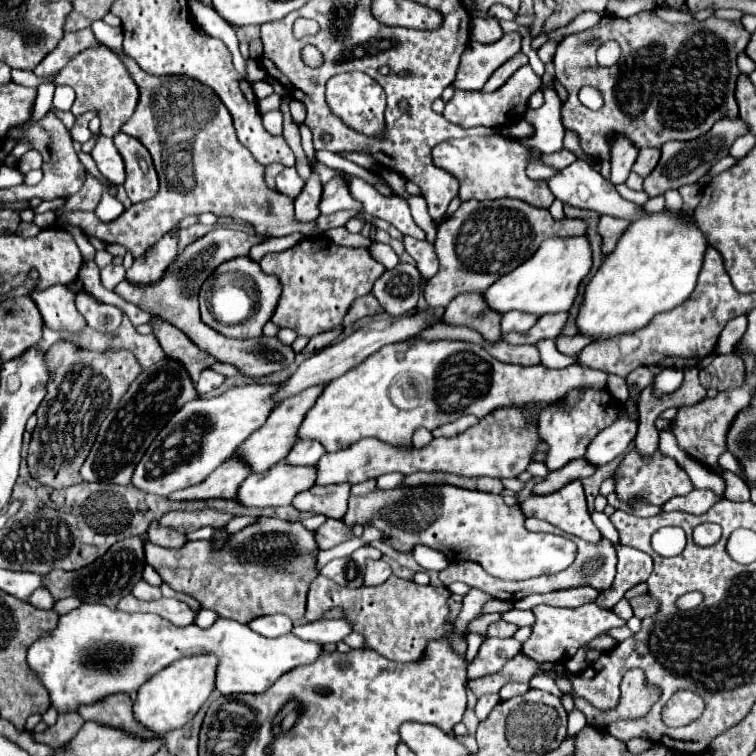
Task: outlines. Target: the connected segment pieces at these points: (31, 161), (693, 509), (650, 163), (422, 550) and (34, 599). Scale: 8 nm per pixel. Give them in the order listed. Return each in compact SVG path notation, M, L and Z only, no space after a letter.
M30 149L30 151L26 151L26 153L22 155L20 163L22 163L22 173L28 173L28 171L32 171L32 169L40 169L40 165L42 165L42 155L40 155L38 151Z
M692 489L688 495L684 497L674 497L672 501L668 501L662 511L686 511L692 515L704 515L716 501L722 501L722 495L716 495L712 489Z
M640 149L632 171L638 173L640 177L646 177L656 167L658 159L660 159L660 151L658 149Z
M416 545L412 551L410 551L410 555L414 557L414 561L418 563L418 565L422 565L424 569L434 569L434 571L442 571L442 569L446 569L448 565L450 565L450 561L448 561L448 557L444 557L444 553L440 553L440 551L436 551L436 549L426 549L424 545Z
M44 587L44 589L36 589L36 593L32 593L32 597L30 599L26 599L30 605L34 605L34 607L38 607L38 609L50 609L52 605L54 605L54 599L52 599L52 595L48 593L48 589Z

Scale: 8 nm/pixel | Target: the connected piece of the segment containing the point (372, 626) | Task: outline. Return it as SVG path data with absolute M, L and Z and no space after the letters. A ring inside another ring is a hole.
M318 575L308 591L308 607L306 621L322 619L334 607L344 611L344 619L352 621L352 631L364 637L364 647L374 649L392 661L416 661L422 657L422 651L430 639L438 639L450 631L448 617L448 601L450 591L446 587L432 585L416 585L410 579L400 579L396 575L388 577L382 585L376 587L338 587L334 581ZM402 653L402 655L394 655Z

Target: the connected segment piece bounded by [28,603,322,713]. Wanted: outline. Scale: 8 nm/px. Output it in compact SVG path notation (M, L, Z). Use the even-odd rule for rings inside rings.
M82 603L78 609L62 615L56 629L44 633L28 649L28 665L38 675L40 683L50 693L50 705L58 713L78 711L80 705L92 705L114 693L138 691L152 675L182 657L194 657L212 653L218 657L216 691L222 695L234 693L262 693L280 675L294 667L314 663L322 647L312 641L302 641L292 633L282 637L264 637L252 631L248 625L232 619L216 619L208 629L202 627L176 627L152 613L122 613L110 611L106 605ZM108 643L120 645L130 651L130 659L116 663L114 667L100 669L90 659L90 649L100 649Z

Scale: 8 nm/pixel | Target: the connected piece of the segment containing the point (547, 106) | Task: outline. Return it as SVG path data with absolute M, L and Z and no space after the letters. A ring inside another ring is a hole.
M542 86L545 102L538 109L528 109L524 119L534 125L536 133L527 139L522 139L522 145L537 148L542 153L554 153L562 149L564 125L560 121L561 100L553 87Z

